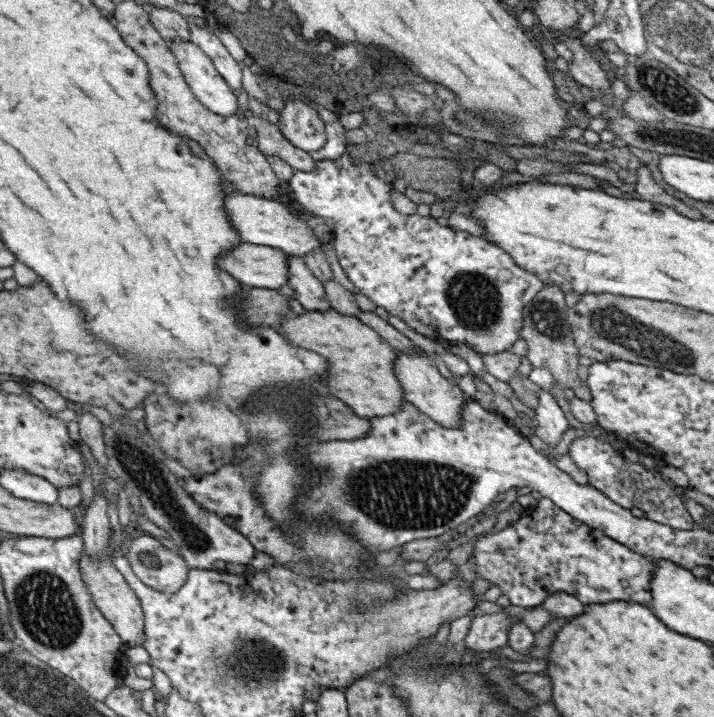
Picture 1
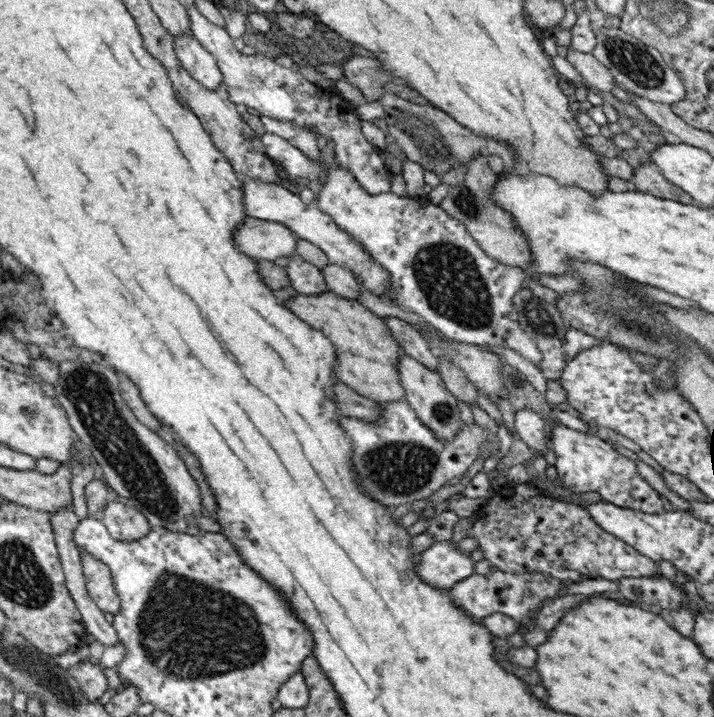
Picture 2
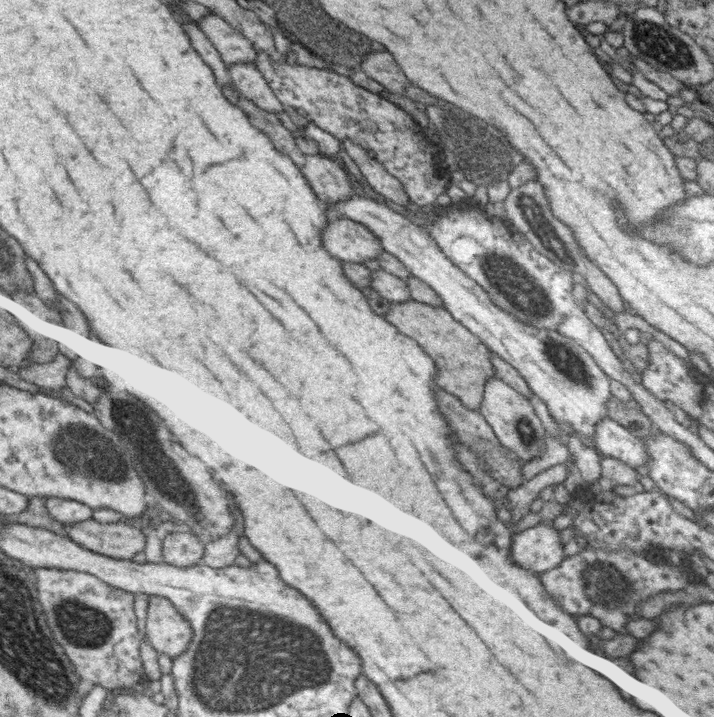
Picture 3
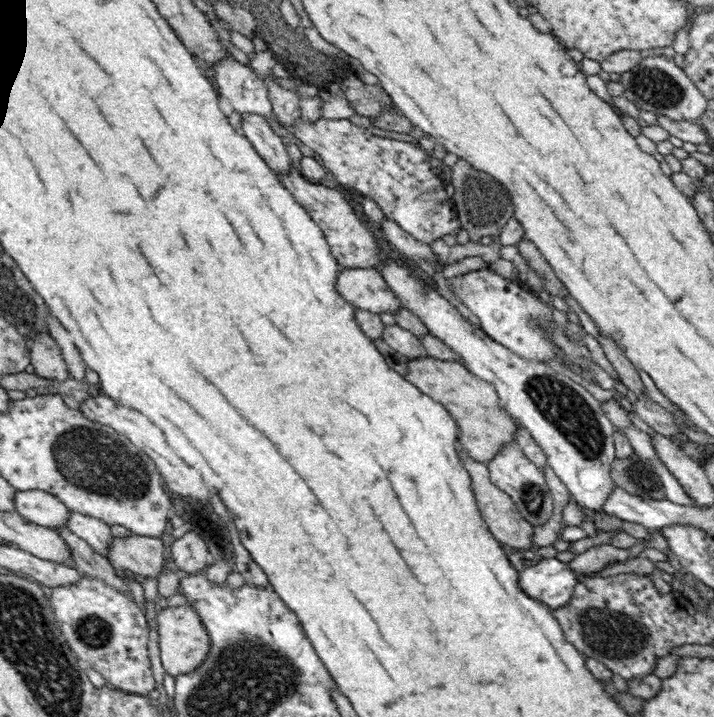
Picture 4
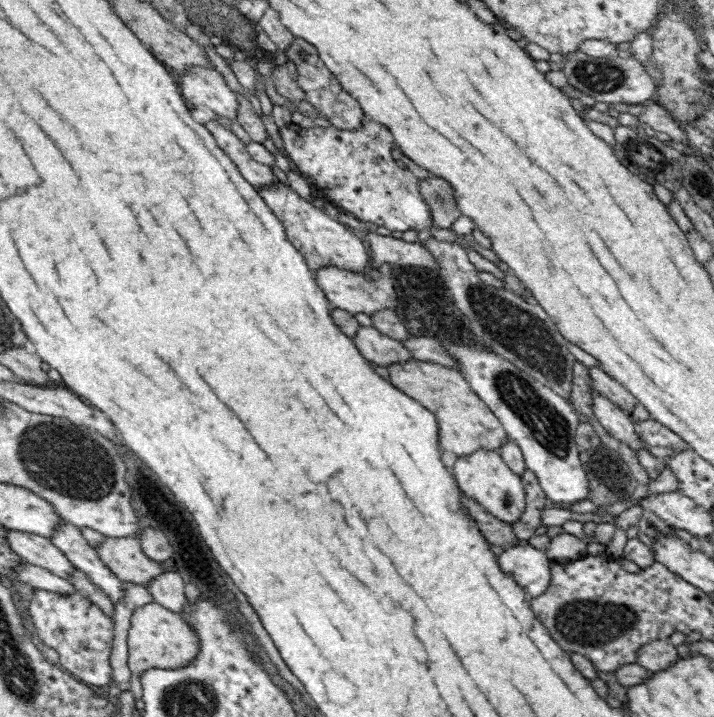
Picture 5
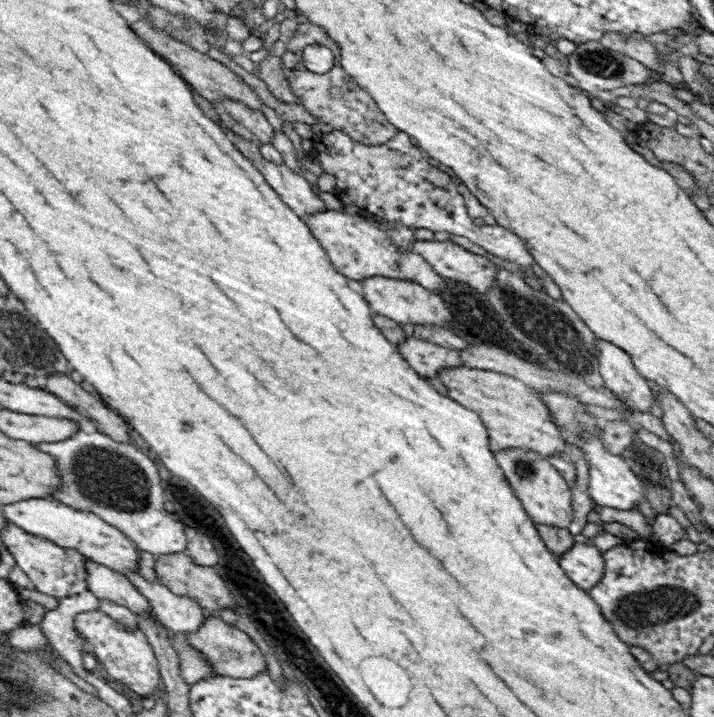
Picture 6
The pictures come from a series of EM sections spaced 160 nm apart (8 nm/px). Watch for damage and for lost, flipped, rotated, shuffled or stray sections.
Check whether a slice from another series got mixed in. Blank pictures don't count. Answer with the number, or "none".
none

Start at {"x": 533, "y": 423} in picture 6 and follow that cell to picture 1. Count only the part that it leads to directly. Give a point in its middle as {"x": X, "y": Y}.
{"x": 360, "y": 372}

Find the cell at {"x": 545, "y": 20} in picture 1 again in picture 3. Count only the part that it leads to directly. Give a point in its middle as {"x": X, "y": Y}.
{"x": 590, "y": 11}

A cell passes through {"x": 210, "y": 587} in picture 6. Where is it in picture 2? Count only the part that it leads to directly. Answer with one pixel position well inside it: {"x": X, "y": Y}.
{"x": 49, "y": 493}

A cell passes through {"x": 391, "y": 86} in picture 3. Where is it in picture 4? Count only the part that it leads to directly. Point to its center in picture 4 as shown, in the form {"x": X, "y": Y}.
{"x": 366, "y": 99}

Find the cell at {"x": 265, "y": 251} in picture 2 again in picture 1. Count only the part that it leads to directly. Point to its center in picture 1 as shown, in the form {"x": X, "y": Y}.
{"x": 255, "y": 267}

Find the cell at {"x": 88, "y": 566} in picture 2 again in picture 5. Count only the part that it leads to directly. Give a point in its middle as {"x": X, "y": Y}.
{"x": 158, "y": 639}

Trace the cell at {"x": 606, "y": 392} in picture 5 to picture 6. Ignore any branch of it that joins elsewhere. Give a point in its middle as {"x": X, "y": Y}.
{"x": 713, "y": 464}

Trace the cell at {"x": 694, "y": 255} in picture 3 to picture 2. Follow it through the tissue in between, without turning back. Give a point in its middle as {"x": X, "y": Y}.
{"x": 688, "y": 251}

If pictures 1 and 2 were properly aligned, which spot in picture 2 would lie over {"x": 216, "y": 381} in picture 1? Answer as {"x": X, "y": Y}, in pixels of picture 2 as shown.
{"x": 192, "y": 348}

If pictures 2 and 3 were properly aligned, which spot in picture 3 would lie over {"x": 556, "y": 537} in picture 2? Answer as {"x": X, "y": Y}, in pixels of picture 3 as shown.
{"x": 629, "y": 524}

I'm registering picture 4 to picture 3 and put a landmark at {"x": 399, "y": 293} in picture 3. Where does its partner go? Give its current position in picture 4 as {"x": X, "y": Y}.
{"x": 395, "y": 336}

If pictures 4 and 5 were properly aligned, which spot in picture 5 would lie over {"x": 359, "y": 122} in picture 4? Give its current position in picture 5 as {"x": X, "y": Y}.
{"x": 318, "y": 113}

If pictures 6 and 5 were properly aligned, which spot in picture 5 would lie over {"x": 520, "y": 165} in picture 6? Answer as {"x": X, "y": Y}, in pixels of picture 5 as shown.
{"x": 496, "y": 172}

